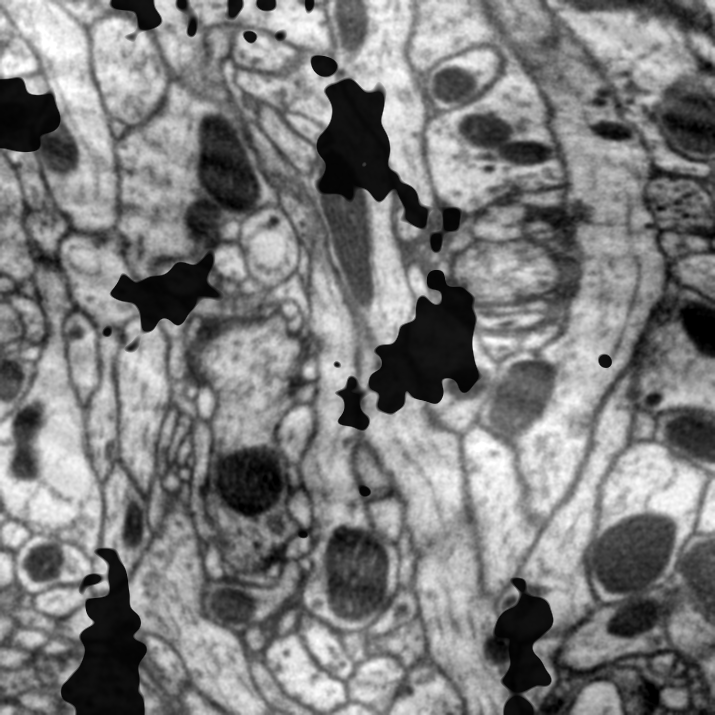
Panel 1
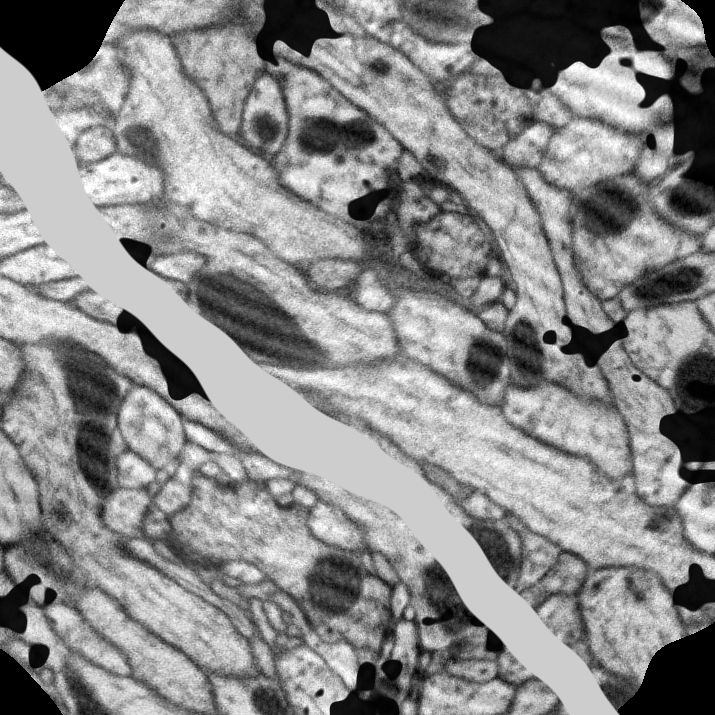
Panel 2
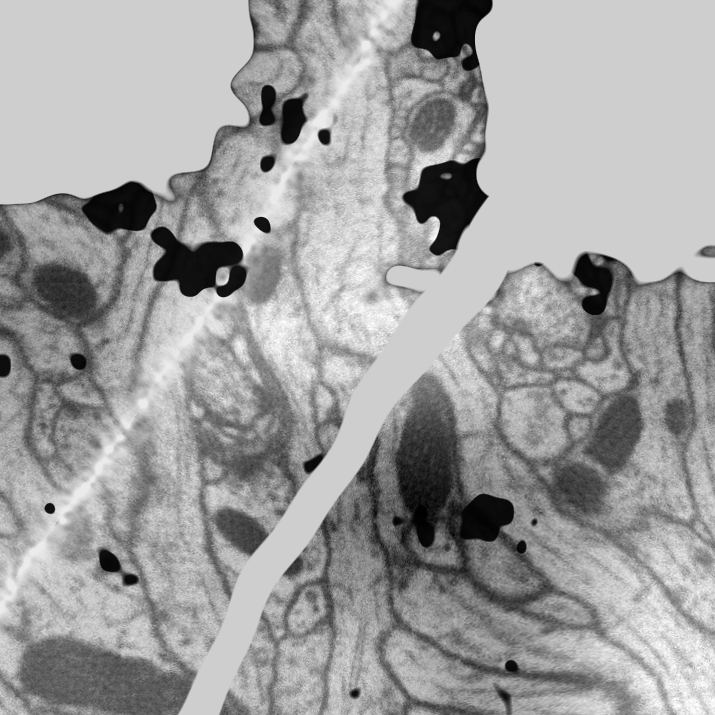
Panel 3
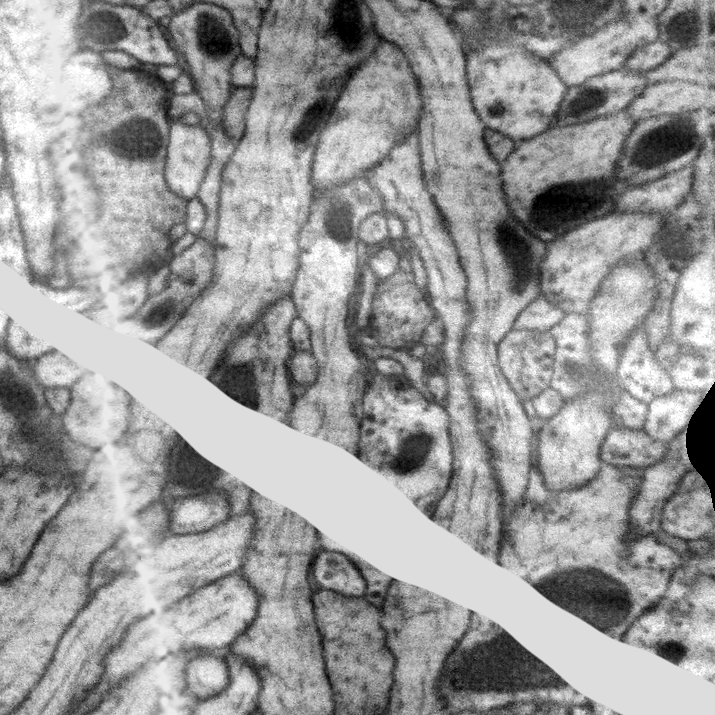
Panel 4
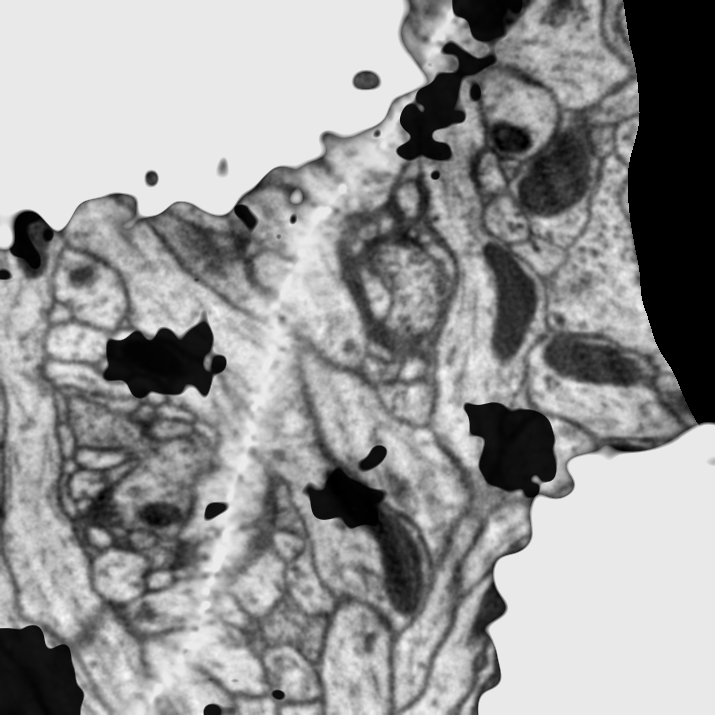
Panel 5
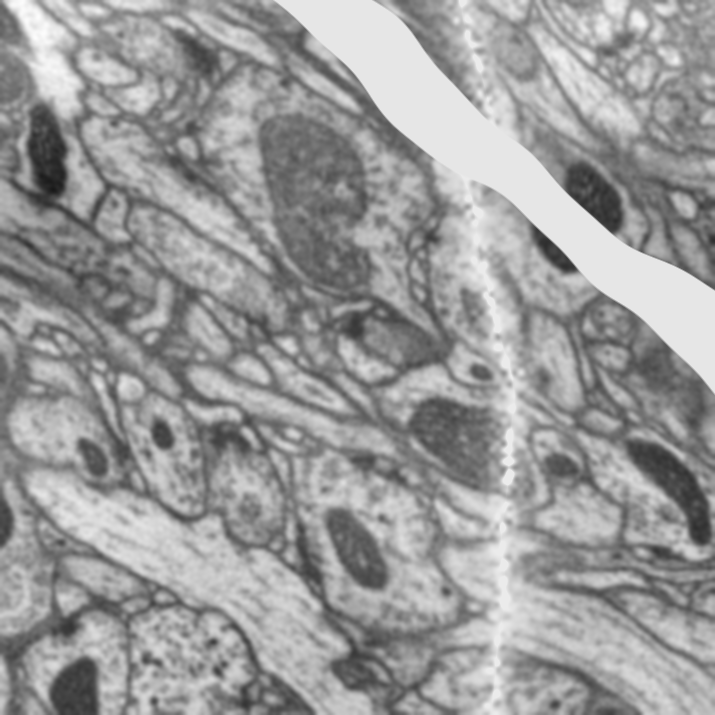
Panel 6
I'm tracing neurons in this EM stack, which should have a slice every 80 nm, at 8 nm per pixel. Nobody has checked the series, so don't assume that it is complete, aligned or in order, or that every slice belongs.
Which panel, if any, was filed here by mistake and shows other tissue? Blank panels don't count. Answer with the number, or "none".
6

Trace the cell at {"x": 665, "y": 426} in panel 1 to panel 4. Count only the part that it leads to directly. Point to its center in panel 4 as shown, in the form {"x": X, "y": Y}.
{"x": 607, "y": 93}

